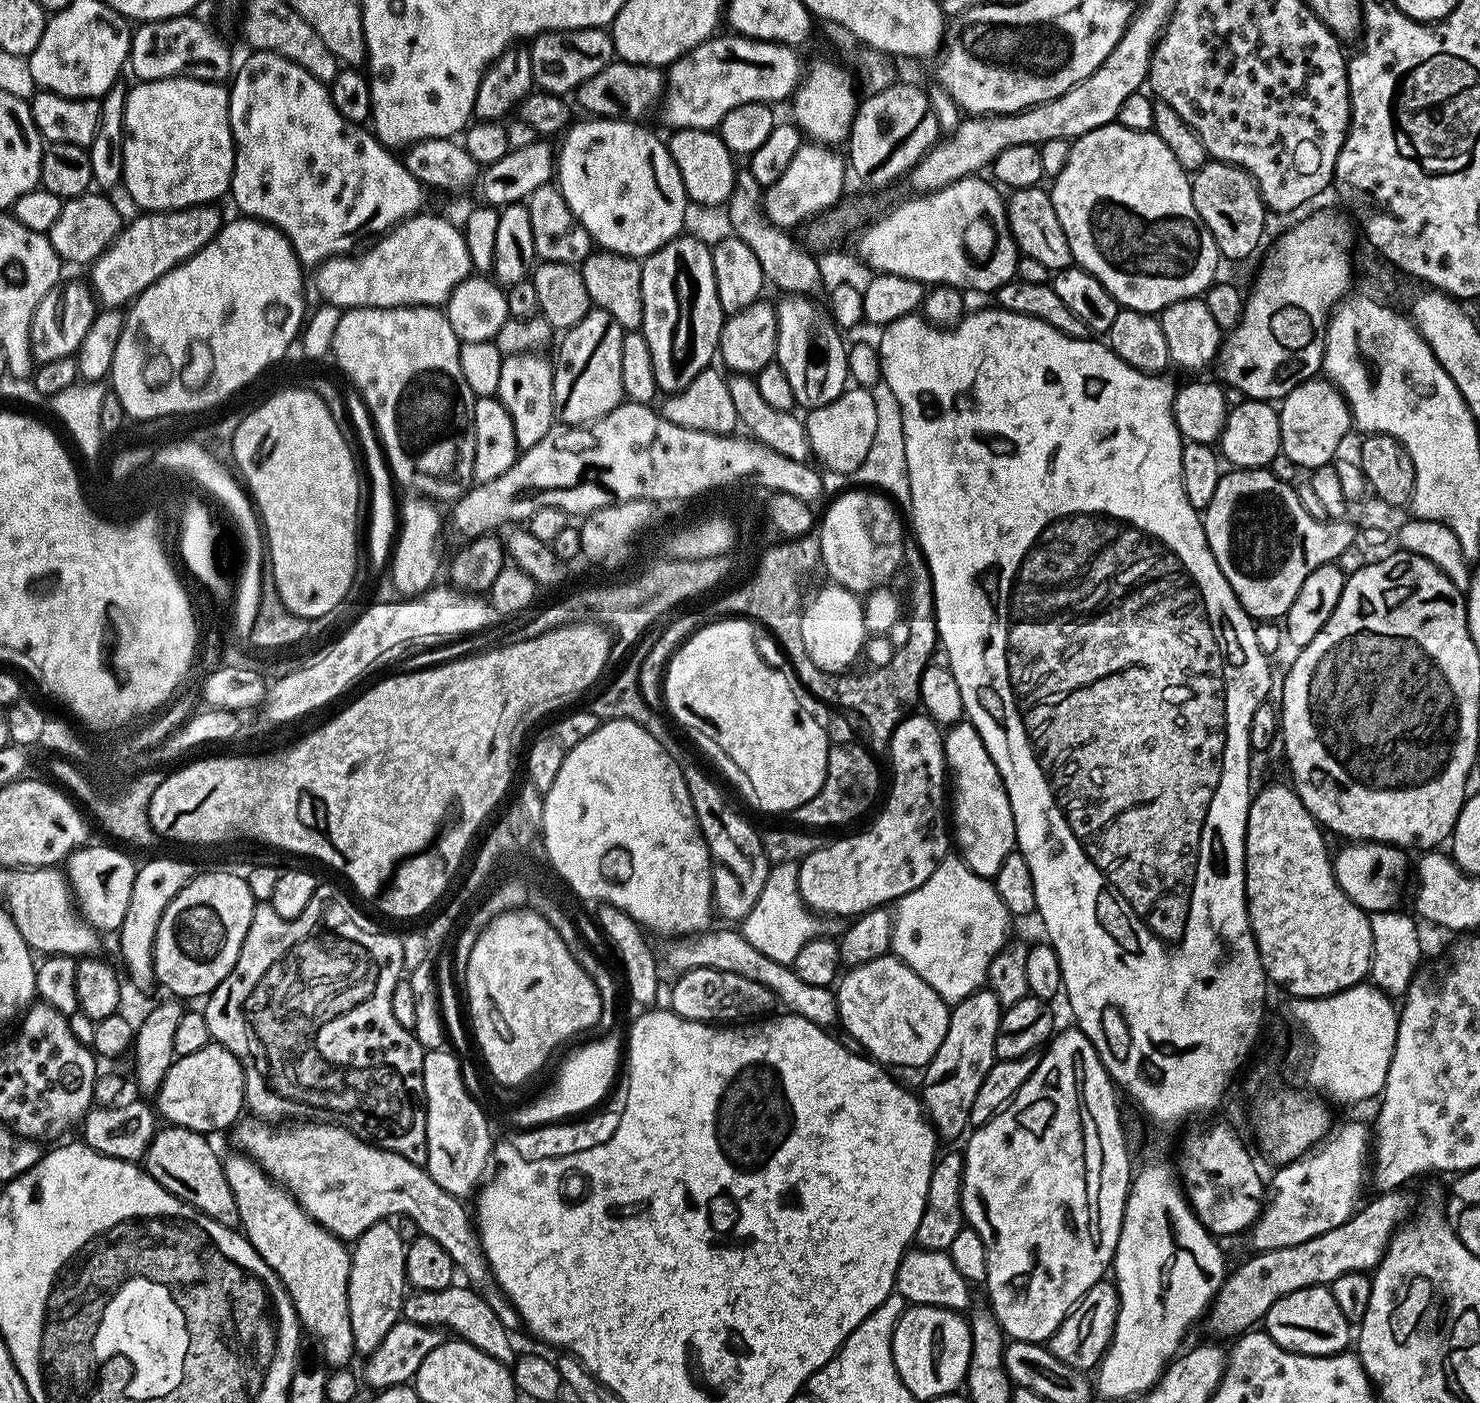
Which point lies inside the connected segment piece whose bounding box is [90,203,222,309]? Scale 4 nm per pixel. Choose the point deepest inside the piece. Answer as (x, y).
(144, 250)

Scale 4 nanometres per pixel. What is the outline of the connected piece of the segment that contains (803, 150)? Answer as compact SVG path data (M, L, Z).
M801 143L798 154L794 154L790 166L786 166L782 178L764 189L764 213L774 226L795 229L795 224L800 224L803 220L811 221L841 203L846 160L841 153L839 156L836 152L839 151L827 144Z

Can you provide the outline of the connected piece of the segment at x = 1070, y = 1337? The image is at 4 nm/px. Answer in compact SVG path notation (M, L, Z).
M1102 1278L1076 1303L1068 1317L1060 1323L1056 1333L1052 1335L1050 1347L1052 1352L1066 1366L1081 1370L1095 1369L1104 1358L1108 1345L1112 1343L1114 1326L1118 1322L1120 1299L1115 1283L1111 1279Z

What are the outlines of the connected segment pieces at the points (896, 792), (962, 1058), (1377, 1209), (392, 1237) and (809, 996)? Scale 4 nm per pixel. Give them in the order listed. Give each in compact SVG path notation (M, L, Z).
M909 714L894 730L890 741L890 752L892 748L892 789L888 792L888 805L880 812L880 817L869 826L865 832L860 832L857 836L848 836L845 840L836 840L826 842L818 850L814 850L814 854L810 854L806 859L799 861L798 867L798 890L804 903L817 914L828 916L848 916L847 918L855 918L861 916L863 912L869 912L872 908L882 908L891 905L893 902L900 901L903 896L910 894L914 890L918 890L918 886L922 886L922 882L926 882L926 878L930 878L930 874L934 874L936 867L941 864L949 855L948 844L950 848L950 820L946 815L946 777L949 775L948 764L944 761L944 732L941 725L937 724L931 716L927 714Z
M978 990L962 1002L951 1005L946 1038L942 1038L938 1054L934 1054L934 1058L922 1072L922 1107L932 1121L933 1128L943 1139L945 1136L948 1140L956 1140L969 1131L968 1119L974 1106L974 1097L982 1087L982 1078L986 1078L986 1074L997 1061L996 1035L1001 1011L998 998L994 998L994 994L987 990Z
M1404 1190L1381 1192L1373 1197L1342 1226L1326 1230L1326 1234L1318 1234L1318 1238L1310 1238L1310 1242L1298 1246L1256 1252L1245 1264L1238 1265L1233 1272L1231 1269L1224 1277L1224 1285L1212 1299L1212 1307L1206 1313L1206 1324L1220 1336L1236 1338L1255 1329L1270 1306L1274 1306L1278 1298L1294 1294L1294 1290L1330 1286L1334 1278L1342 1278L1342 1274L1351 1272L1371 1273L1380 1265L1392 1236L1409 1219L1414 1208Z
M391 1219L374 1222L351 1245L350 1274L348 1275L348 1305L350 1306L350 1330L354 1330L356 1352L367 1354L378 1350L378 1342L390 1334L396 1321L401 1319L406 1295L406 1244L399 1237L395 1223Z
M724 926L728 928L709 927L707 930L695 933L690 936L677 939L662 954L662 960L673 968L673 973L689 972L695 968L709 968L710 970L726 970L730 974L742 974L742 978L750 978L752 982L762 982L762 986L766 986L776 995L777 1001L781 1005L785 1004L789 1013L806 1018L810 1022L821 1026L835 1025L838 1017L836 1014L836 993L831 987L823 988L822 986L810 986L810 982L802 982L802 978L798 978L798 974L794 974L791 966L782 962L774 962L774 958L766 958L766 954L762 954L758 950L754 950L754 946L750 946L750 942L746 942L743 931L734 929L732 926Z

